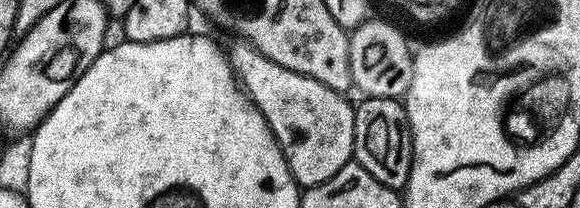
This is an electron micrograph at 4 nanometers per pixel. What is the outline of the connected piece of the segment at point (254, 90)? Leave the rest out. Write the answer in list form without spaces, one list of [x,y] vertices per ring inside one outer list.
[[[237,40],[227,57],[238,83],[267,120],[298,187],[323,184],[351,161],[355,110],[344,93],[280,66],[244,40]]]

